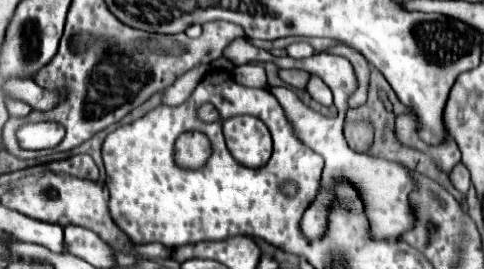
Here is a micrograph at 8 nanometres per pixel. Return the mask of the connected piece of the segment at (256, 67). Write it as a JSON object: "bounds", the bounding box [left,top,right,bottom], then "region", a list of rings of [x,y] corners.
{"bounds":[234,64,266,86],"region":[[[244,64],[234,68],[234,78],[244,86],[266,86],[266,70],[262,64]]]}

